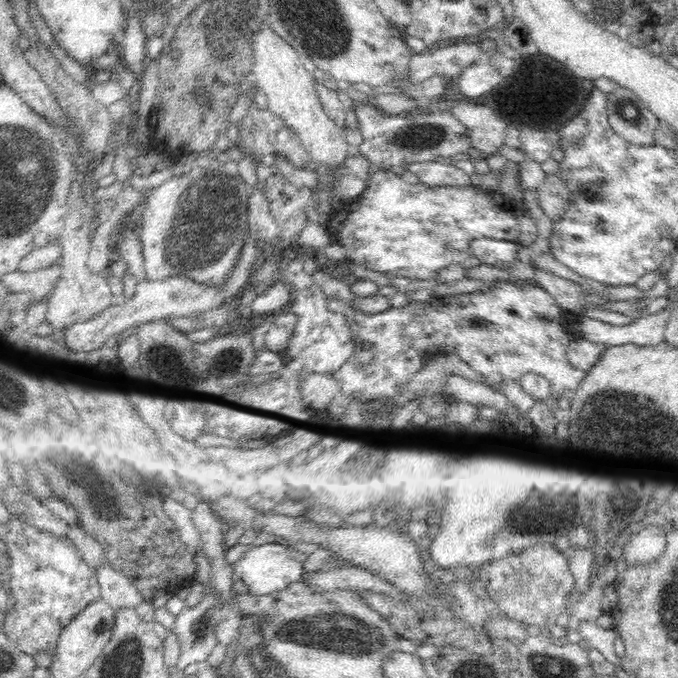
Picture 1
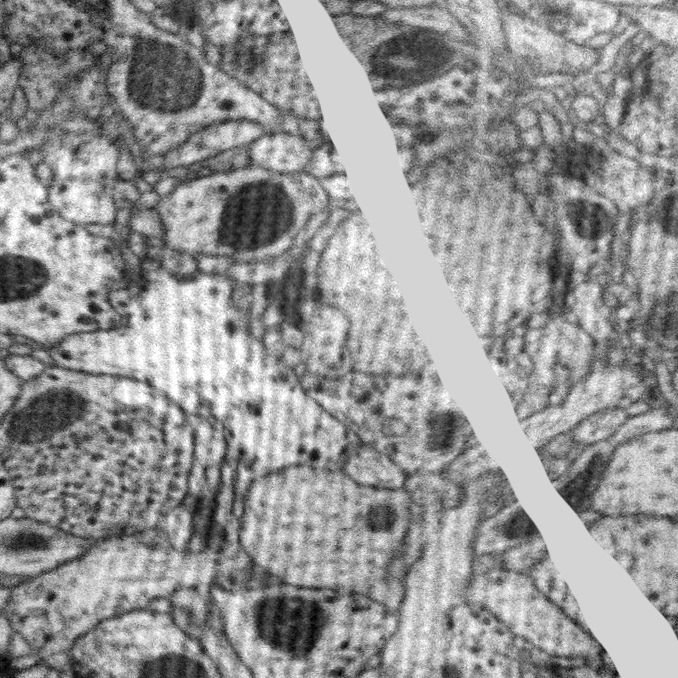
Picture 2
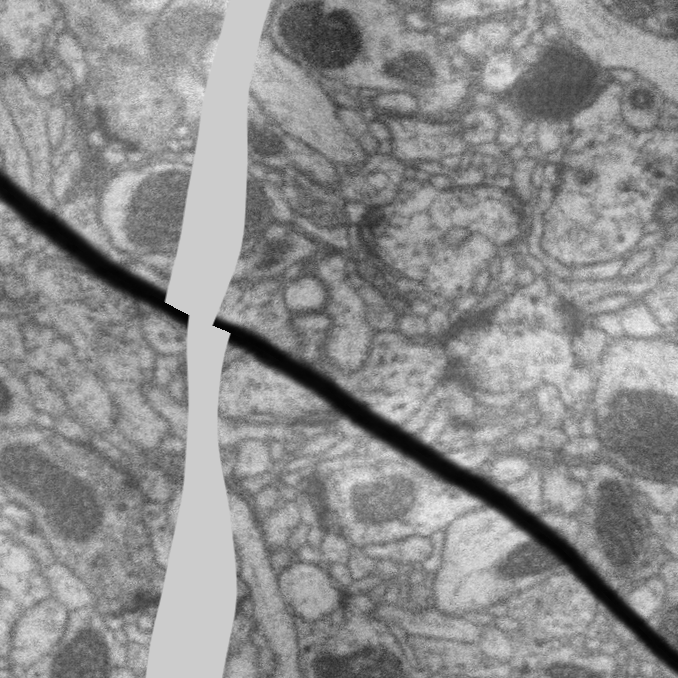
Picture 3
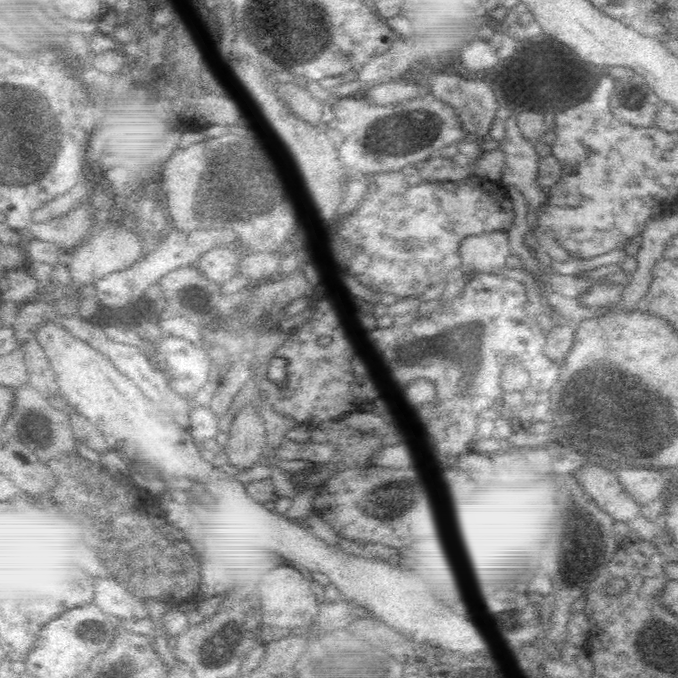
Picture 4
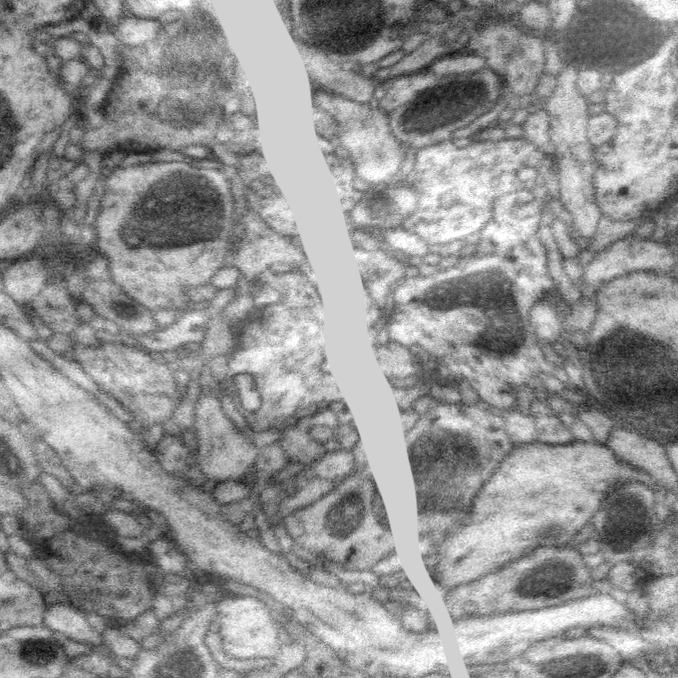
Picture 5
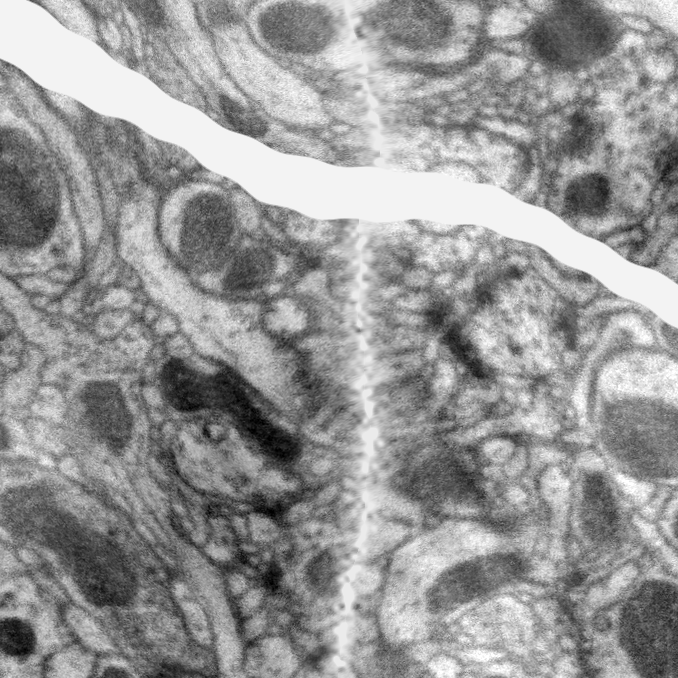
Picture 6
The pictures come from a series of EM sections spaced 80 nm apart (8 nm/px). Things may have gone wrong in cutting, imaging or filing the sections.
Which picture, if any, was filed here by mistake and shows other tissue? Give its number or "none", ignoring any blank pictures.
2

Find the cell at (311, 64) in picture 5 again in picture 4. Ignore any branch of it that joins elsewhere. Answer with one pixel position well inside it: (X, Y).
(304, 105)

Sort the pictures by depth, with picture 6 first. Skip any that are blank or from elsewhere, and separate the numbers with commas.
6, 3, 1, 4, 5

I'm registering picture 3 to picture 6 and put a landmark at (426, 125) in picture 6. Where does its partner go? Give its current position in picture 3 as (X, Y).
(430, 187)

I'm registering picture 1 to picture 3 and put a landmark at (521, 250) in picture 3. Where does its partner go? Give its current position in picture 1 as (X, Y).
(517, 253)

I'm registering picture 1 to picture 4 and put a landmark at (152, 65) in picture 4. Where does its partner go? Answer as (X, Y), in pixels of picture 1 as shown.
(148, 89)

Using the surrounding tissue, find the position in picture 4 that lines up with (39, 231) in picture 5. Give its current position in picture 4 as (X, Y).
(102, 221)

